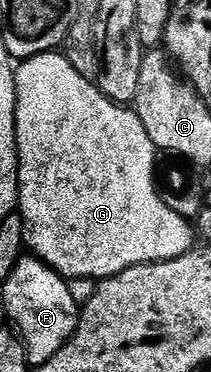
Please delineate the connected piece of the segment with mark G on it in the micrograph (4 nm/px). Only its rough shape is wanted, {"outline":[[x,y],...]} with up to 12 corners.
{"outline":[[16,69],[25,247],[69,281],[188,256],[136,110]]}

